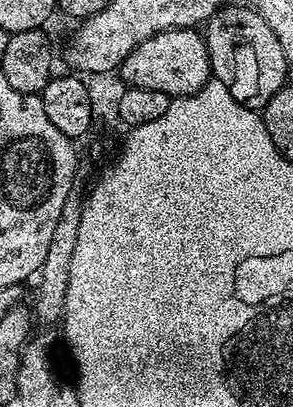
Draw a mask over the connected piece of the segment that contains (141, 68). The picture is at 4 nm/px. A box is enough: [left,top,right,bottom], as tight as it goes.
[118,28,213,98]

